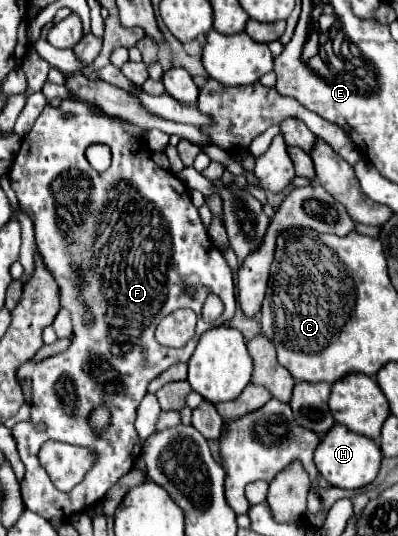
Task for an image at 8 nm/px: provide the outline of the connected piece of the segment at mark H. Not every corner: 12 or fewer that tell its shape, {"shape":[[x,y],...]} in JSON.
{"shape":[[334,425],[314,451],[334,487],[360,489],[380,471],[374,439]]}

